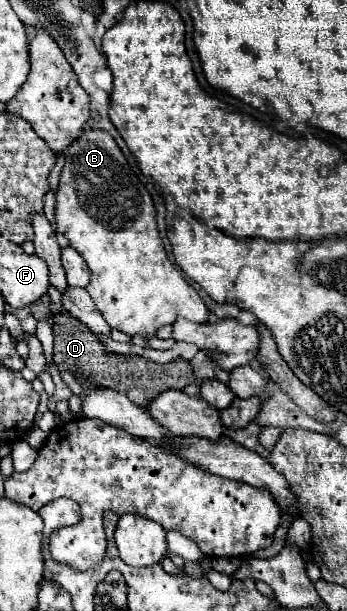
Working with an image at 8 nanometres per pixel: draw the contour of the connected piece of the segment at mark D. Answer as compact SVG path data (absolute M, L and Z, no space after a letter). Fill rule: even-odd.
M43 295L29 307L31 315L41 321L41 319L51 319L53 317L53 337L55 337L55 365L59 371L71 371L79 369L91 383L109 387L115 391L123 391L135 405L147 407L147 403L159 395L165 389L183 389L189 383L195 383L195 375L191 369L191 363L187 359L175 359L165 365L157 365L151 359L139 357L139 355L119 355L105 351L101 341L97 339L95 333L91 333L85 323L81 323L77 317L69 315L67 311L61 313L51 313L51 299L49 295Z

